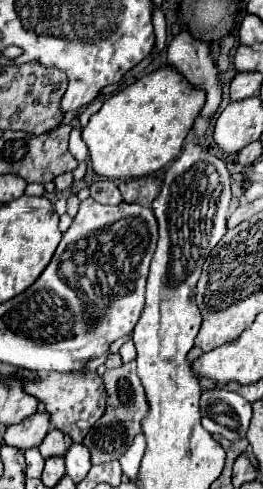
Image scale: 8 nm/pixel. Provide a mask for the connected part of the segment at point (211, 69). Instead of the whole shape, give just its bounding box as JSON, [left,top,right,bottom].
[167,29,223,119]

